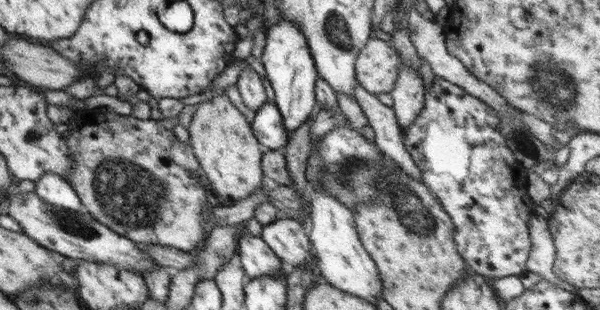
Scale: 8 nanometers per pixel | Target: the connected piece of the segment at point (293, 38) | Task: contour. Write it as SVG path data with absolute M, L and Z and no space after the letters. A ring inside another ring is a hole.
M281 17L276 24L270 26L269 29L265 31L267 37L266 46L260 61L257 63L257 66L262 73L267 76L275 91L275 103L283 117L284 129L287 131L287 135L290 136L311 116L313 109L318 107L315 98L315 85L319 76L310 50L308 49L305 35L297 25L298 23Z

